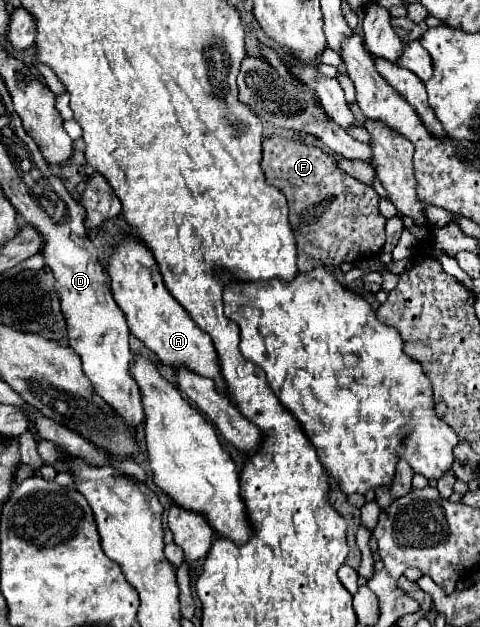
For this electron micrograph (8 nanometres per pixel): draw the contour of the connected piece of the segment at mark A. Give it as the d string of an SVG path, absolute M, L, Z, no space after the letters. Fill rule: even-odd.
M134 237L124 239L118 245L116 253L110 257L108 275L110 275L112 295L118 307L122 309L122 313L126 315L130 333L138 337L156 355L156 359L162 365L168 365L172 369L188 367L190 371L196 371L202 377L210 377L214 379L220 395L230 397L212 339L208 337L208 333L200 331L200 327L196 327L196 323L190 319L184 307L180 307L180 303L172 299L172 295L162 283L162 275L158 271L152 253L148 253L148 247L144 247L144 243L136 241Z

